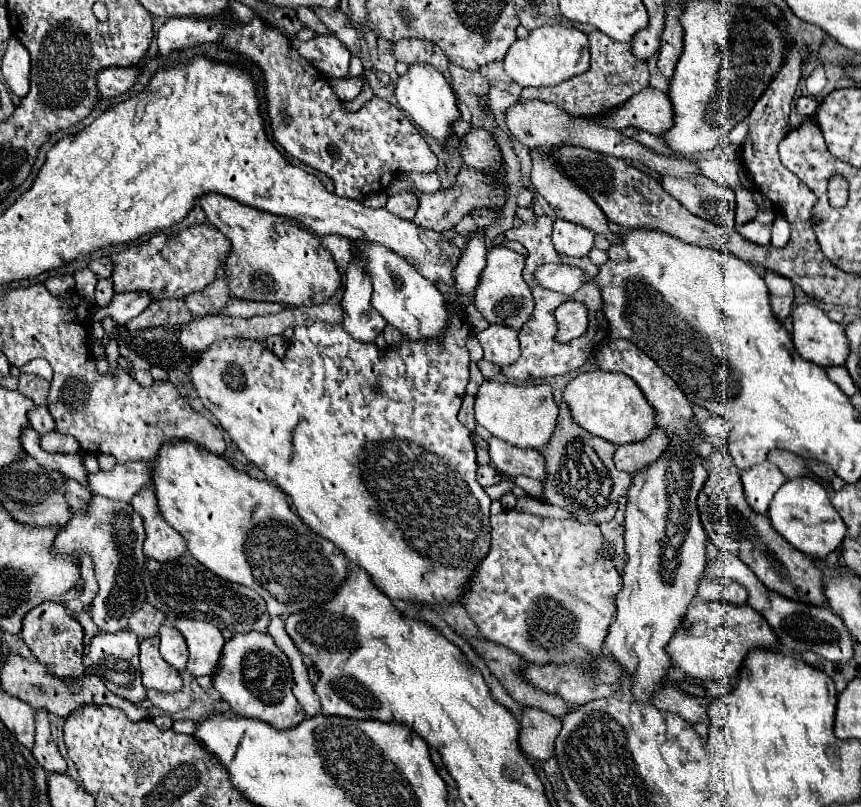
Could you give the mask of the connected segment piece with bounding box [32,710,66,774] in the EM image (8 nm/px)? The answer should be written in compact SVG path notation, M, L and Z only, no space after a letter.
M36 710L36 740L32 746L32 756L46 772L66 772L66 760L60 756L56 742L52 740L46 710Z

